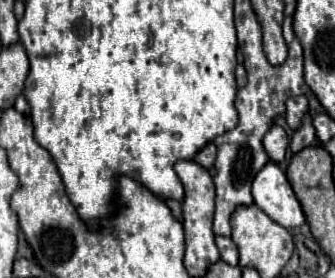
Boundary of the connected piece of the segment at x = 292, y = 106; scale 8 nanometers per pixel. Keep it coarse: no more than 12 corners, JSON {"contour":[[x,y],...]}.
{"contour":[[304,95],[286,101],[286,121],[290,129],[300,129],[308,111]]}

